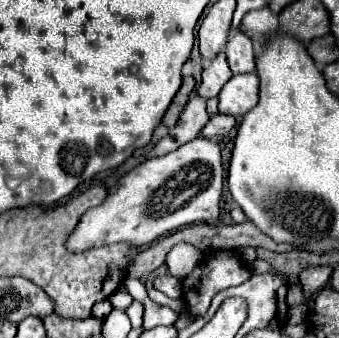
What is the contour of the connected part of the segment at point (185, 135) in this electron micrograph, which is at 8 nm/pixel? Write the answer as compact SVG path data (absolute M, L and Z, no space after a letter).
M195 90L191 92L189 102L187 102L187 106L185 106L179 122L153 148L155 156L163 156L167 152L173 152L175 148L183 146L185 142L189 142L189 140L193 140L193 138L197 138L201 134L203 126L209 122L209 114L205 110L205 102L207 100L201 100L201 96L197 96Z

